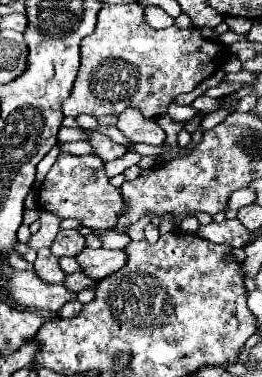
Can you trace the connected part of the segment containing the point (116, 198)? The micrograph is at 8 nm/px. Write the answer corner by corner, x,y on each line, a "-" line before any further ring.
59,154
57,162
51,166
49,174
41,184
39,206
41,210
53,212
61,220
77,218
79,222
83,222
83,226
105,230
115,226
115,218
119,218
119,210
123,210
123,198
119,194
119,188
111,186
109,178
105,176
101,158
93,154
87,156

